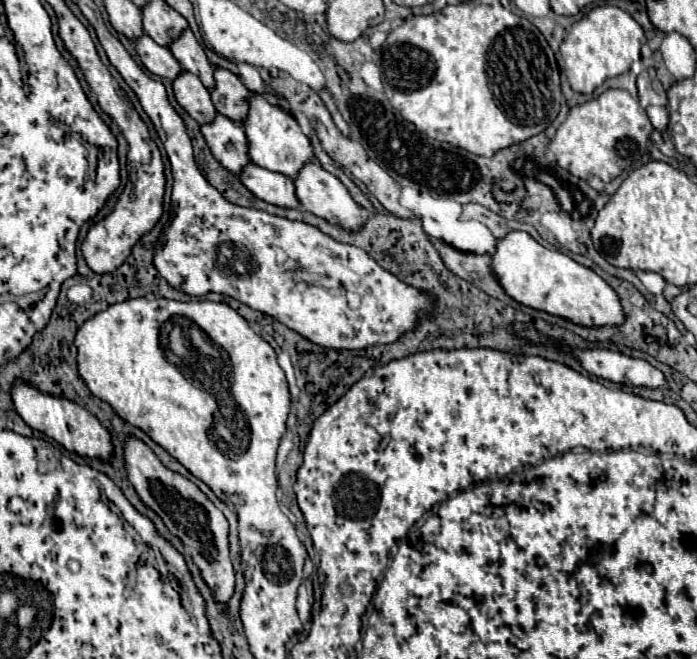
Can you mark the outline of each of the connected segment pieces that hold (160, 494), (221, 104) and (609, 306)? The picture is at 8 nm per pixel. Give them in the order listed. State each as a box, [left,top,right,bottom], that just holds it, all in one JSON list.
[[125,435,235,603],[209,67,249,123],[491,231,625,327]]

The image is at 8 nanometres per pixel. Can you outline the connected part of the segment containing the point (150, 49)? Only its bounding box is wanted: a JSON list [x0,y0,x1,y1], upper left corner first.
[135,35,181,79]

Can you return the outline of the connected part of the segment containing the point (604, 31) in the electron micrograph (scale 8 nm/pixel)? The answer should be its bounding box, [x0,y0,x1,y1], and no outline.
[559,5,645,95]

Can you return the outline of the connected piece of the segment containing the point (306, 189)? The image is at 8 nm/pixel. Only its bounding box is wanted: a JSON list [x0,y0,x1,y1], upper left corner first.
[293,161,365,231]

